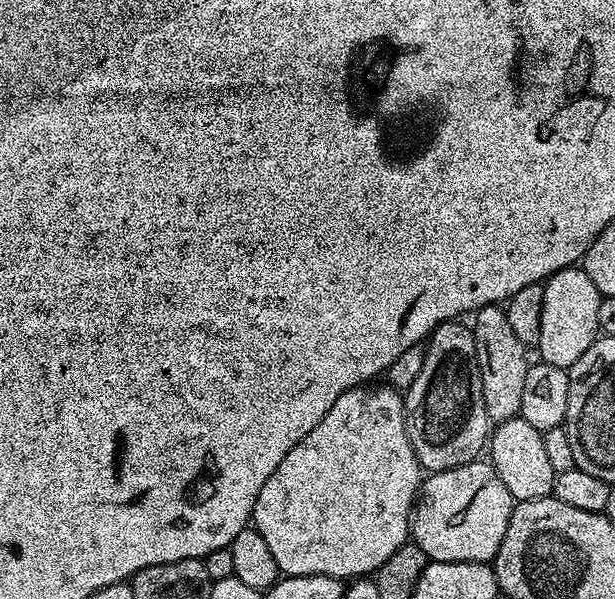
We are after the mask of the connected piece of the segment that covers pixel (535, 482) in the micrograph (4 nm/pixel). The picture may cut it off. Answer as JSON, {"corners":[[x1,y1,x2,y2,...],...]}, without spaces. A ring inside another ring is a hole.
{"corners":[[519,415,497,422,488,438,489,464,493,465,496,475,500,475,500,483,508,487,515,502,531,501,553,494,556,474,548,460,542,435,543,430,532,427,532,423,528,423]]}

